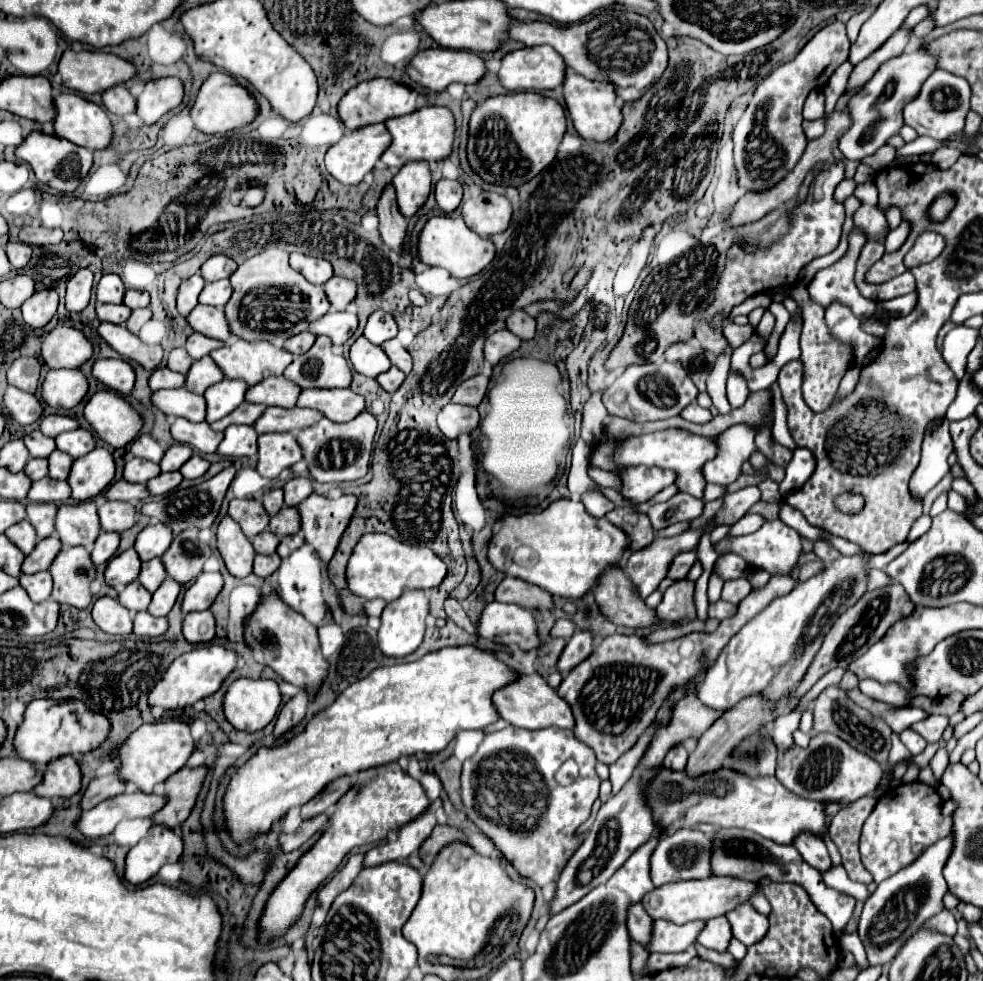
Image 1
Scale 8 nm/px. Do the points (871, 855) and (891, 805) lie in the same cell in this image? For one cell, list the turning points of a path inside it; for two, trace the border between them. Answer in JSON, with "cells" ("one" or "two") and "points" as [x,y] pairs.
{"cells":"one","points":[[884,830],[893,814]]}

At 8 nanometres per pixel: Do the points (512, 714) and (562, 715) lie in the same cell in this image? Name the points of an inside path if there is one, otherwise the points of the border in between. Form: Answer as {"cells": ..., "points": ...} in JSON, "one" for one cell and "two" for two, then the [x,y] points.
{"cells":"one","points":[[537,721]]}

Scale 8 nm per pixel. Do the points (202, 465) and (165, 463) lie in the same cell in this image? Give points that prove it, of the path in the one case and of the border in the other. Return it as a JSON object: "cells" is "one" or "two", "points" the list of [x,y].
{"cells":"two","points":[[179,471],[179,469],[182,467],[182,464],[184,464],[184,462],[187,462],[193,456],[194,452]]}

